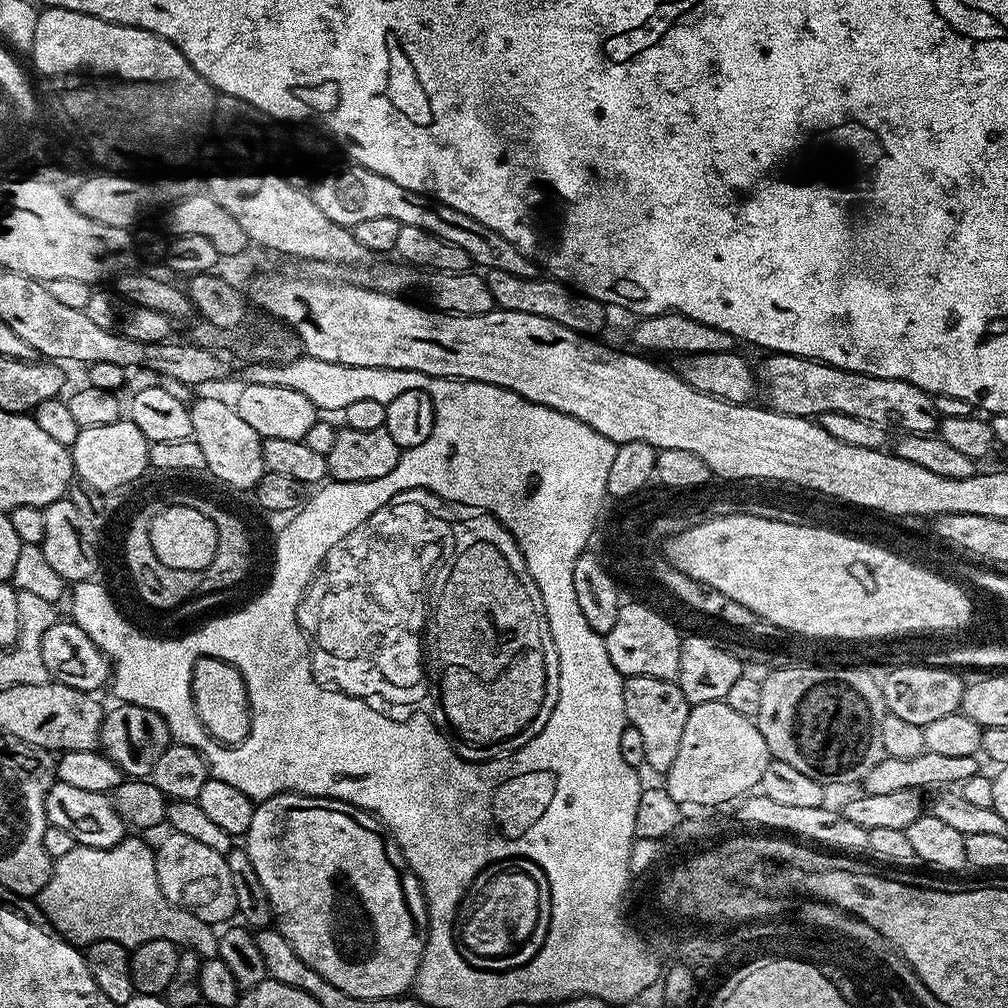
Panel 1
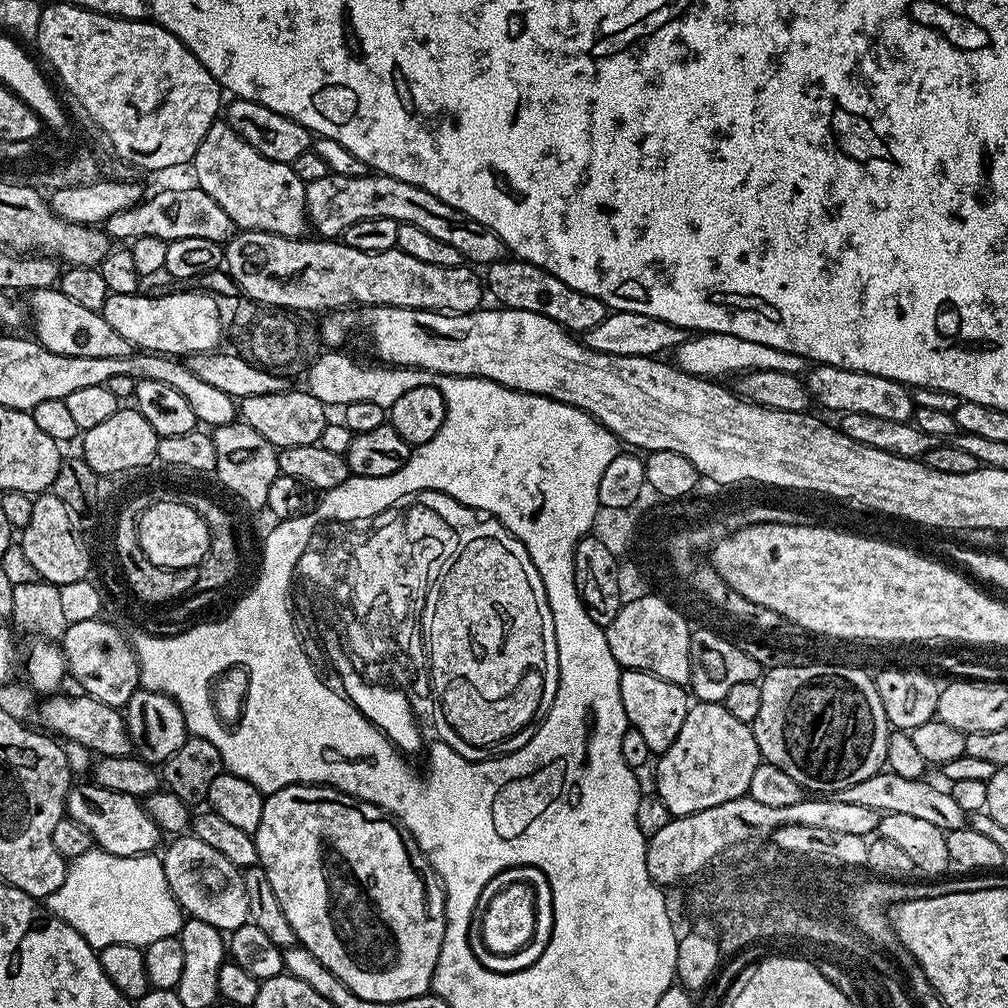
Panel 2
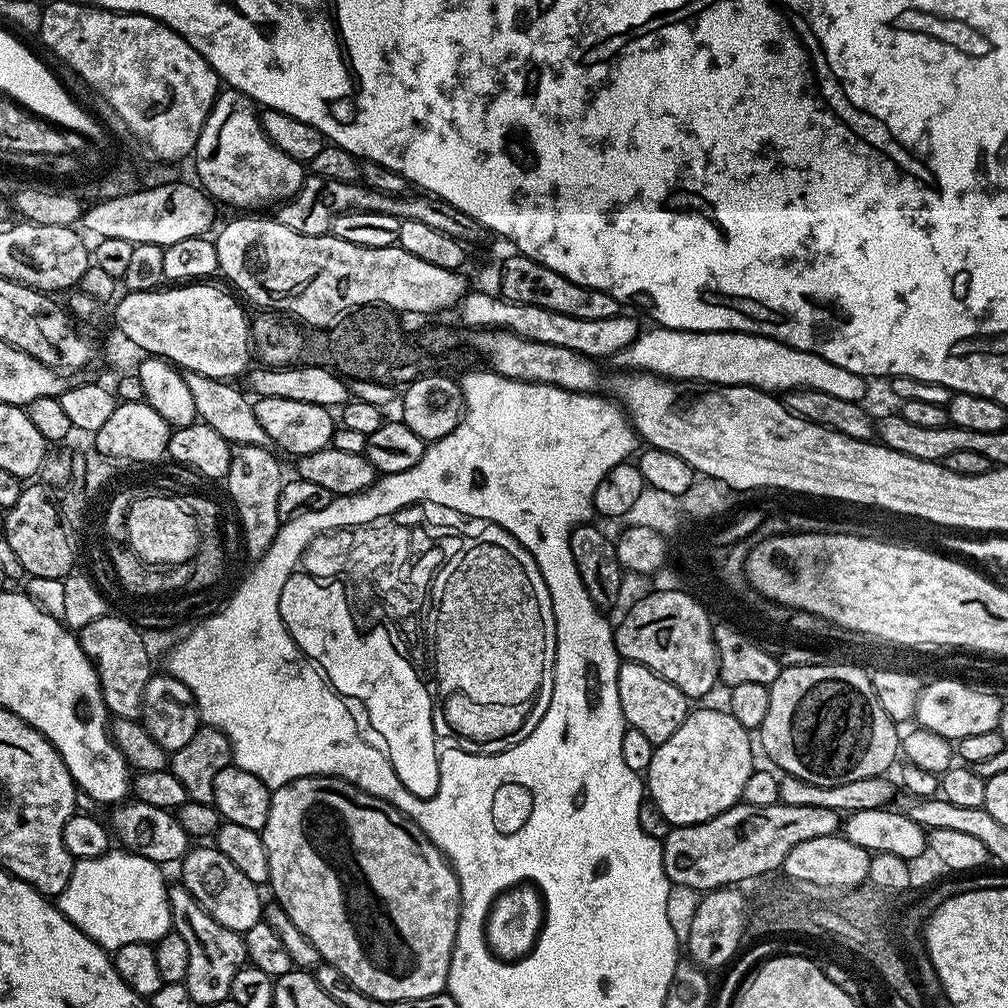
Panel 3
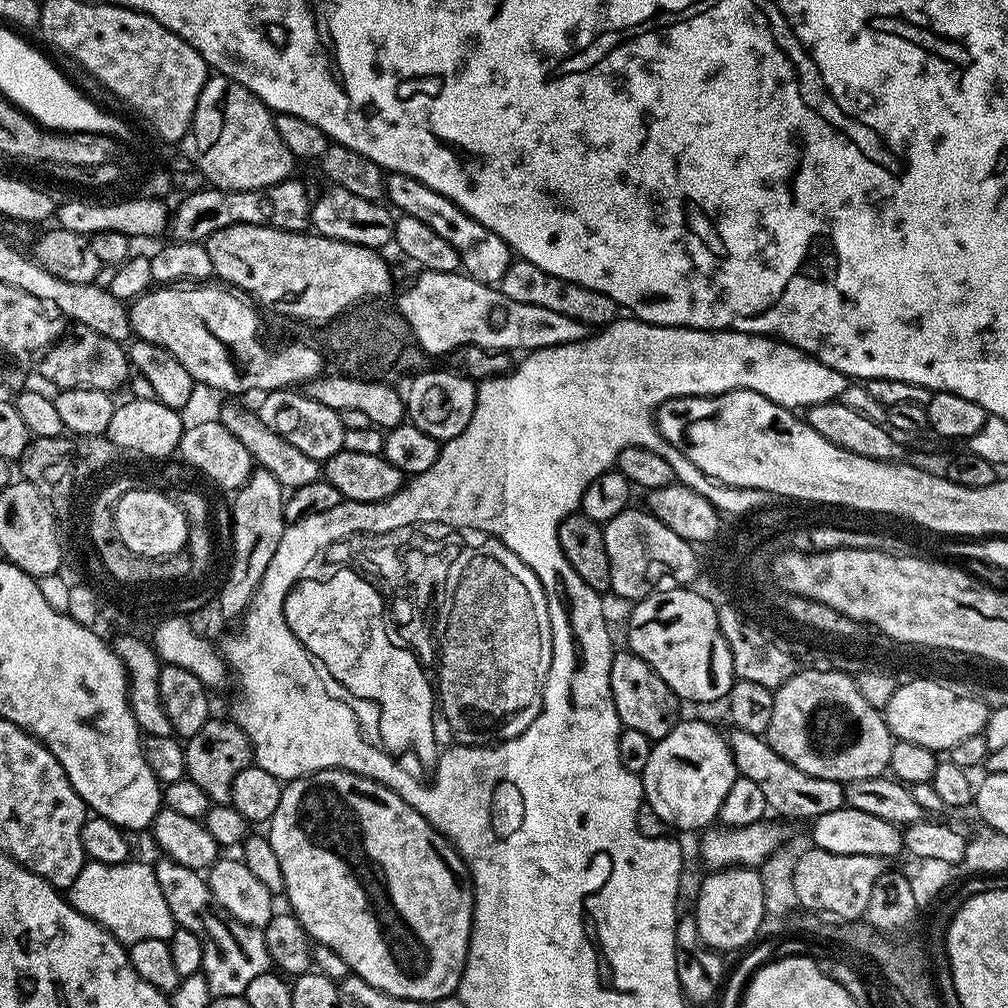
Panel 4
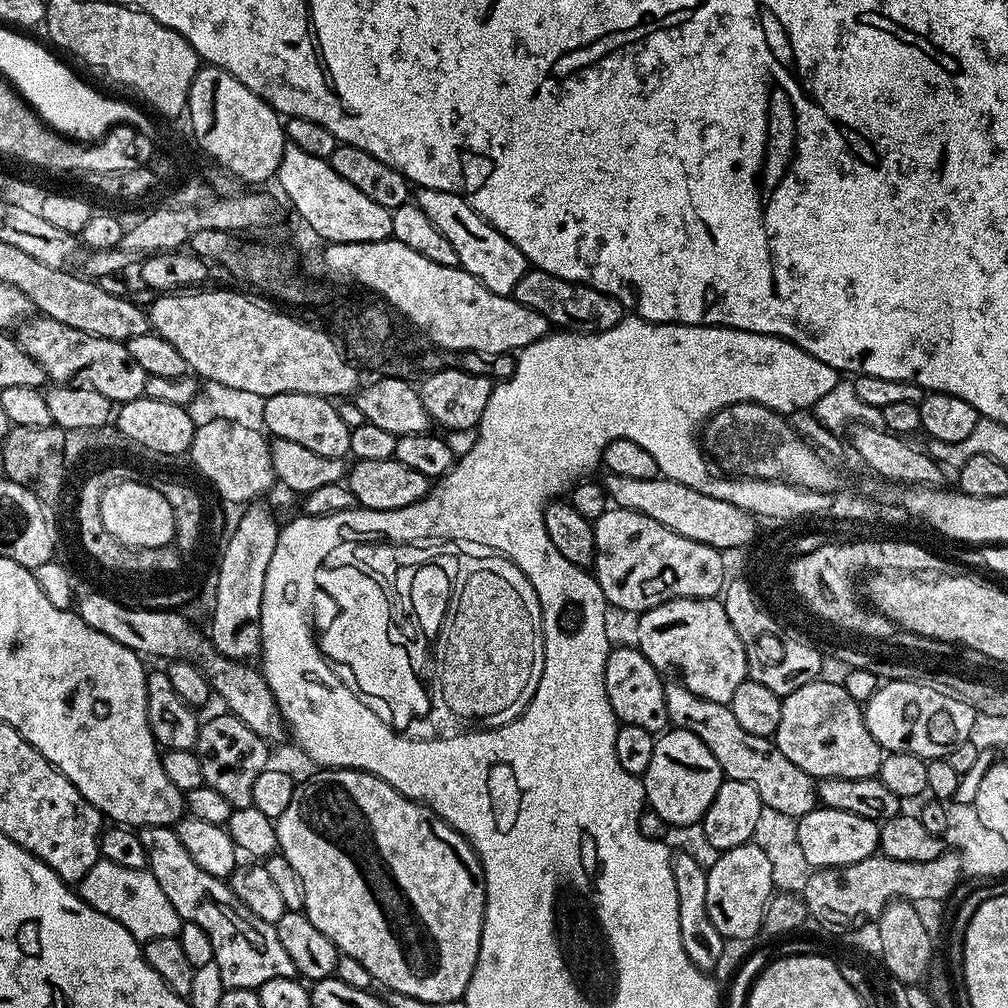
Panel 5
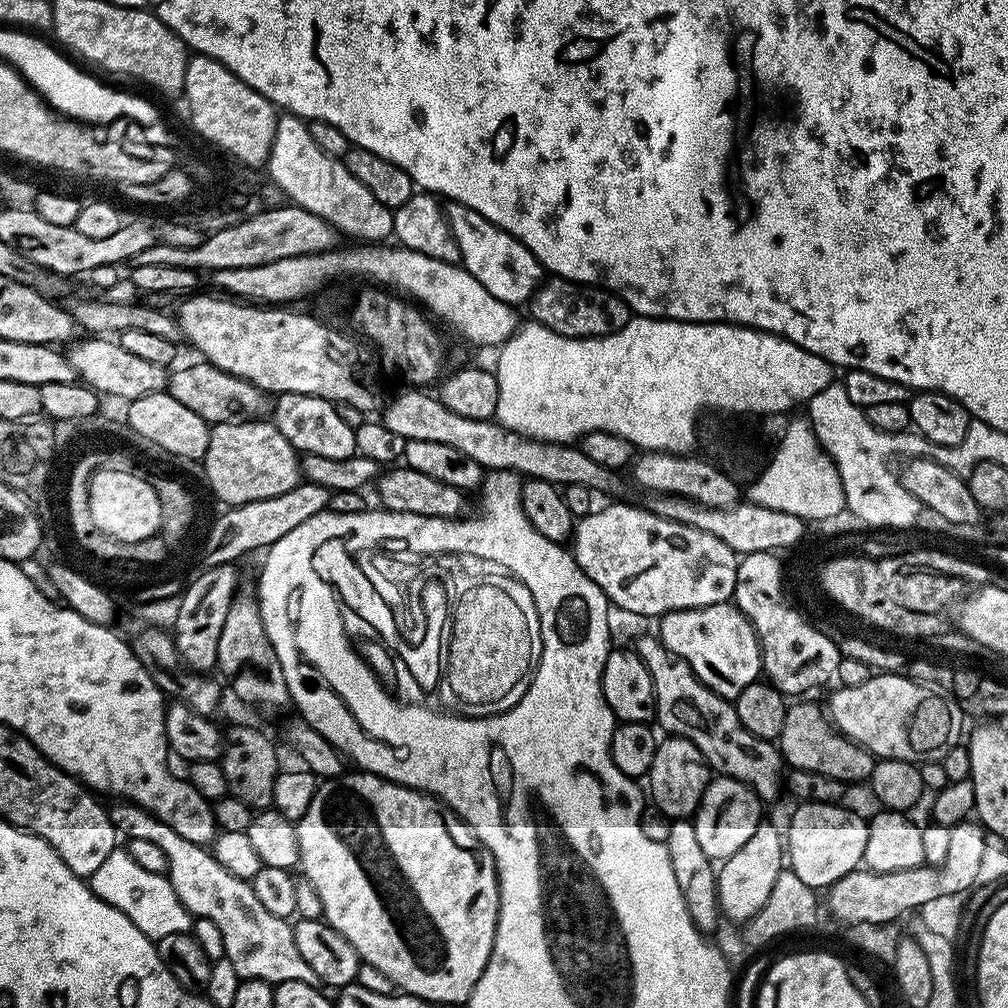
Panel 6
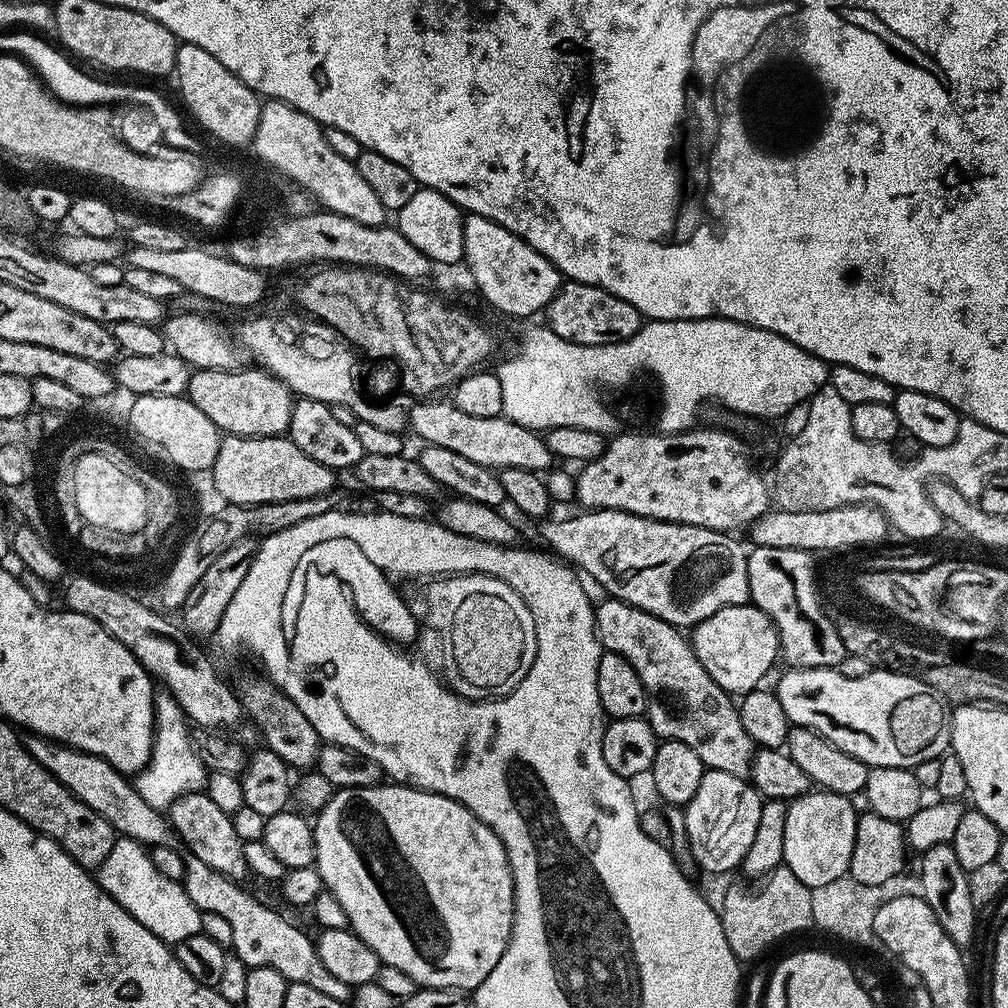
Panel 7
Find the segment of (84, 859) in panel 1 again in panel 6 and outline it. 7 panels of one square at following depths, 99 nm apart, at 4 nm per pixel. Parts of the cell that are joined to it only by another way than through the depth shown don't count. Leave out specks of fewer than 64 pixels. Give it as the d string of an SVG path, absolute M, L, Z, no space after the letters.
M118 846L110 858L106 858L106 862L94 870L90 877L90 887L97 898L122 910L122 914L126 914L126 918L130 918L130 922L134 922L134 926L138 926L138 930L142 930L142 934L154 942L166 938L166 934L192 931L194 917L186 910L186 906L182 906L178 894L174 894L174 886L167 875L159 876L150 874L150 870L142 870L142 866L138 866L138 862L134 862L134 858L130 858L123 847Z

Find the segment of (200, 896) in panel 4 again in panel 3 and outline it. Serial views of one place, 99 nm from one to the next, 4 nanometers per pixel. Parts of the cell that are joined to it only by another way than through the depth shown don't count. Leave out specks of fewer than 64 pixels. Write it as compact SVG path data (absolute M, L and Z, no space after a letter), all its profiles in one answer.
M176 882L169 887L168 901L172 907L173 929L182 934L190 950L190 970L186 970L184 979L186 990L190 990L190 998L194 998L198 1006L210 1006L229 999L234 976L240 968L245 967L248 959L243 935L214 922L214 918L202 910L200 903L190 894L190 890L184 888L183 883Z

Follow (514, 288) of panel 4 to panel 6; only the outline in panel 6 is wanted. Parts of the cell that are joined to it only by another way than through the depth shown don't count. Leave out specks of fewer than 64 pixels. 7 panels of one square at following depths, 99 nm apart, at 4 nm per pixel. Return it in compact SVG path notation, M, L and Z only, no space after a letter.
M552 276L541 283L530 301L531 308L531 319L535 323L546 326L563 336L572 336L576 340L586 340L589 336L605 336L617 332L622 330L622 326L626 326L626 322L630 319L628 303L620 296L594 284L579 284L573 280L563 280L561 276Z

